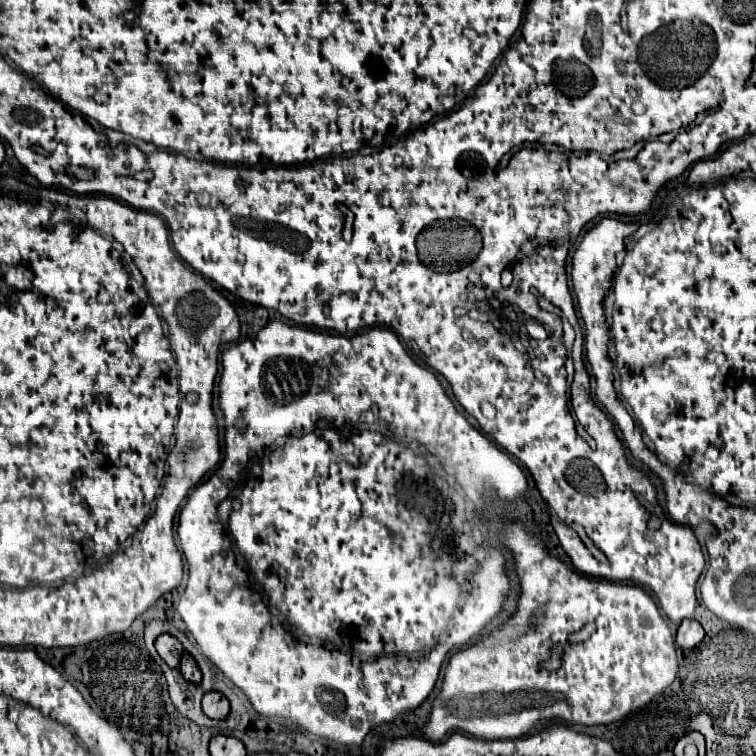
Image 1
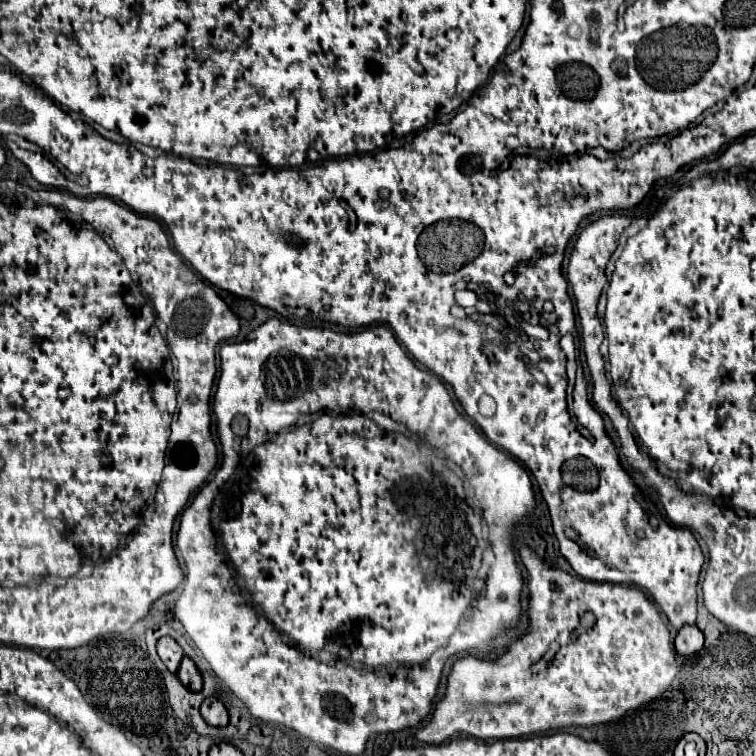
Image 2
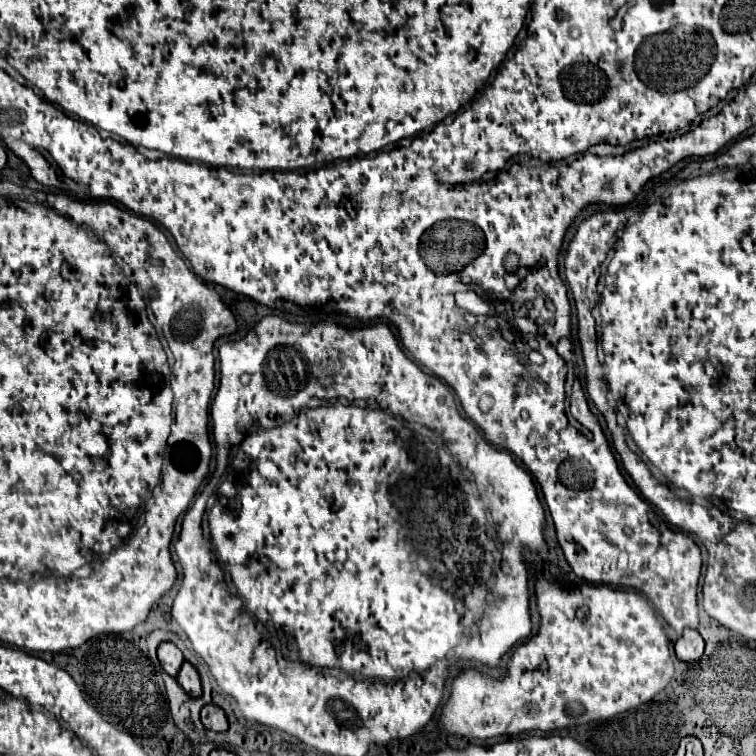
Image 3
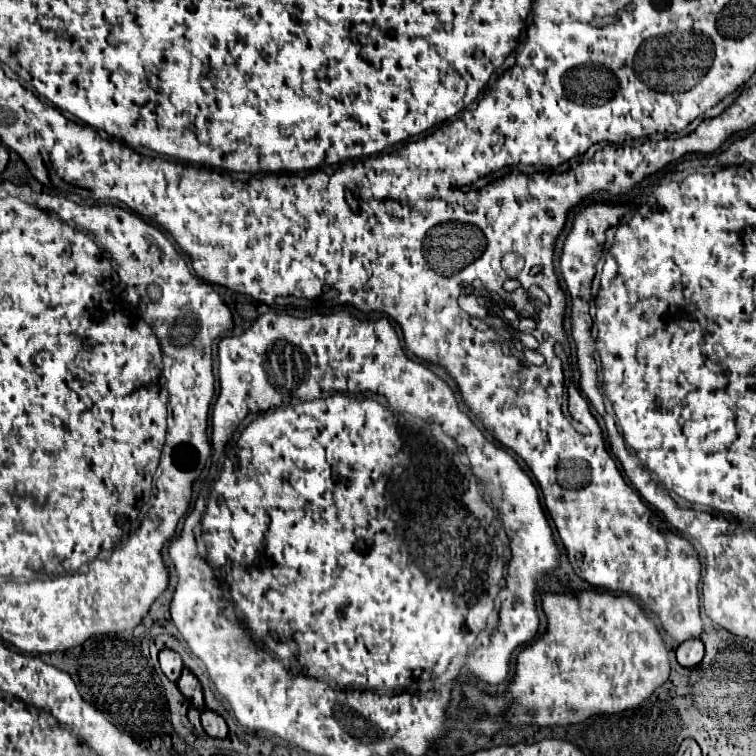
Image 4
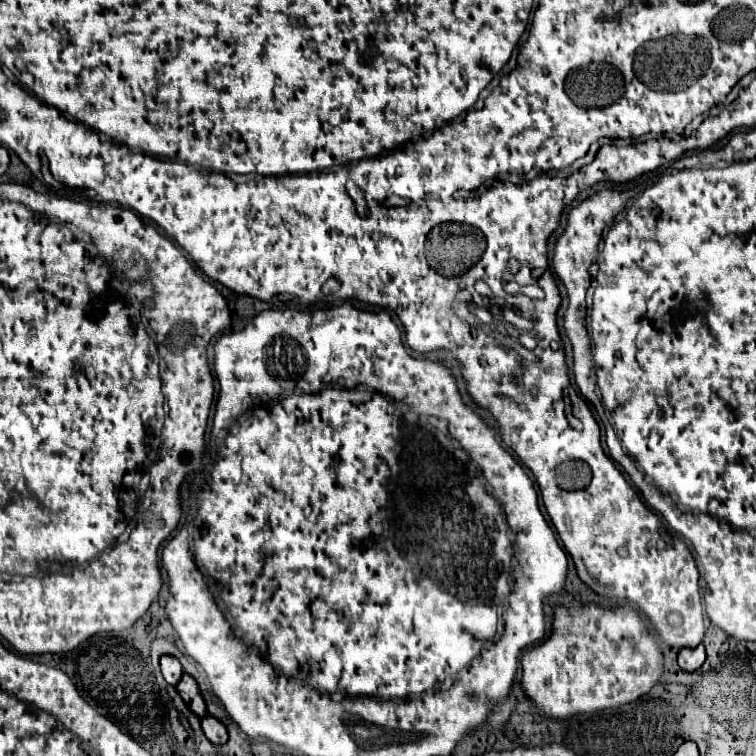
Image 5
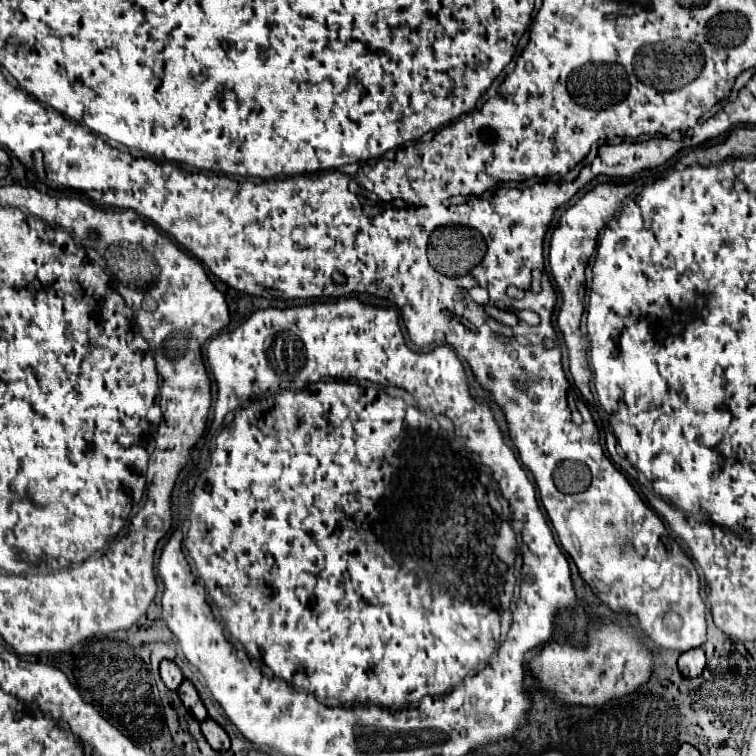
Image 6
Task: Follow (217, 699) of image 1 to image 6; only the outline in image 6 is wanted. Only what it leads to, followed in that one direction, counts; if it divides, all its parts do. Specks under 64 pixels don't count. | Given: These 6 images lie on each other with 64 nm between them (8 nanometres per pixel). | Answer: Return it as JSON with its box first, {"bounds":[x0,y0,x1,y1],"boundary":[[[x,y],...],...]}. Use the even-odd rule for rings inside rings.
{"bounds":[202,718,230,752],"boundary":[[[206,718],[206,720],[202,722],[202,734],[206,736],[208,744],[210,744],[214,750],[224,752],[224,750],[230,748],[230,738],[228,738],[228,734],[226,734],[224,728],[222,728],[218,722],[214,722],[212,718]]]}

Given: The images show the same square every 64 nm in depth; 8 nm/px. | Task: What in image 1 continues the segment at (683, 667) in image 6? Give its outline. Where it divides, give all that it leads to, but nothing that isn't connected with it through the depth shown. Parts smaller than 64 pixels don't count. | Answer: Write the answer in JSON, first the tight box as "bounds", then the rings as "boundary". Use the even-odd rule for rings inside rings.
{"bounds":[676,620,704,648],"boundary":[[[684,620],[676,632],[676,642],[682,648],[694,648],[704,638],[704,628],[696,620]]]}

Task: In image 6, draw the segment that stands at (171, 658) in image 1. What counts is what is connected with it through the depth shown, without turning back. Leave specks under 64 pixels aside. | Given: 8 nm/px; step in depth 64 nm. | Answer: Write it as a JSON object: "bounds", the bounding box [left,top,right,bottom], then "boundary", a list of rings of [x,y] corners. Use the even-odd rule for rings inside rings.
{"bounds":[160,660,184,690],"boundary":[[[162,660],[162,662],[160,662],[160,676],[162,676],[164,684],[166,684],[170,690],[178,690],[178,686],[180,686],[182,680],[184,680],[180,668],[178,668],[172,660]]]}

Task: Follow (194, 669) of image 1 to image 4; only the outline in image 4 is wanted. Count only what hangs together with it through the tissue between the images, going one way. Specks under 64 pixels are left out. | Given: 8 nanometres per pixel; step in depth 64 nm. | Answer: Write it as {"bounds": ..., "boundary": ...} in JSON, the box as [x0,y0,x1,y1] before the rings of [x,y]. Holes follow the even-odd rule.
{"bounds":[178,668,204,708],"boundary":[[[184,668],[180,678],[178,678],[178,688],[180,692],[198,708],[204,706],[204,700],[202,700],[202,686],[200,682],[196,680],[196,676],[190,672],[190,668]]]}

